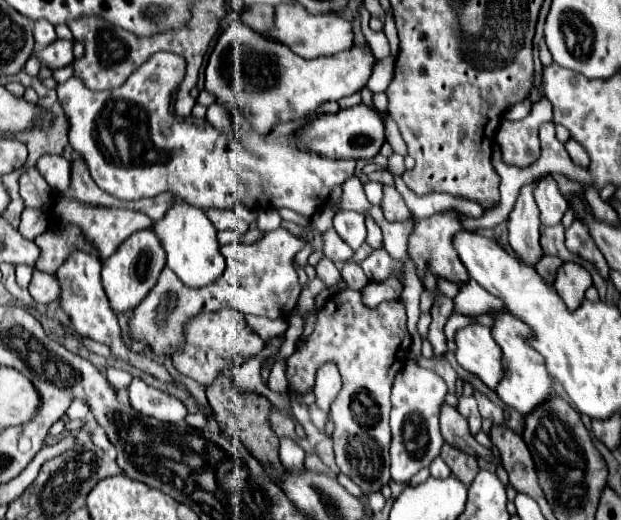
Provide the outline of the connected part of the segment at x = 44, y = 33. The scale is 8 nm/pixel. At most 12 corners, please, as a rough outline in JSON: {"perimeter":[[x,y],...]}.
{"perimeter":[[35,21],[37,47],[47,47],[57,39],[49,21]]}

